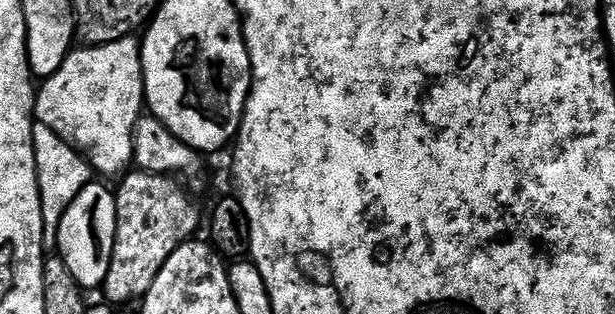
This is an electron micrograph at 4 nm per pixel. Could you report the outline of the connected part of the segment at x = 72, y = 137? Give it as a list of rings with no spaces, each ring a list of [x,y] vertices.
[[[138,36],[122,37],[104,45],[75,47],[59,70],[38,86],[35,116],[38,124],[49,126],[62,141],[79,150],[96,174],[118,178],[132,168],[135,160],[135,128],[145,113],[144,91],[143,47]]]

